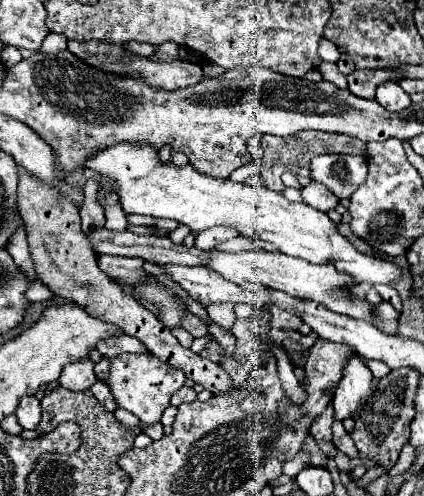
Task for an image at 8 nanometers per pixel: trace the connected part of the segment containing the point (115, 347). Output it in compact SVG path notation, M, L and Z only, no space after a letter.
M128 334L110 338L110 340L102 340L100 344L96 344L96 348L102 356L118 356L118 354L124 354L124 352L134 352L134 354L148 352L148 348L140 340L136 340Z

